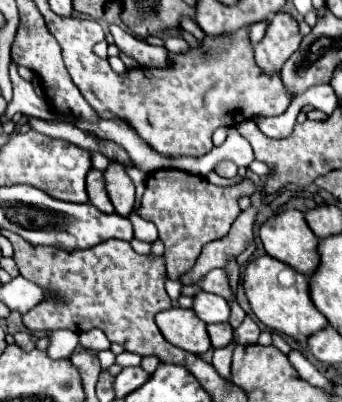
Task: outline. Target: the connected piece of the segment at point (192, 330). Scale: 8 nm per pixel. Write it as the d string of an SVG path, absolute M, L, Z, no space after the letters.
M170 307L168 311L156 315L156 325L172 345L188 353L202 355L212 349L210 337L206 333L206 323L198 319L192 309Z

